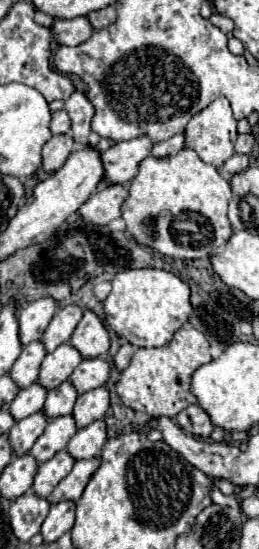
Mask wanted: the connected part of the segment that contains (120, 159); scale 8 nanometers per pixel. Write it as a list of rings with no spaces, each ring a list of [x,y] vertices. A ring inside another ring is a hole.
[[[132,138],[126,142],[116,142],[100,154],[104,166],[104,182],[108,186],[126,184],[136,176],[136,166],[150,156],[150,138]]]

